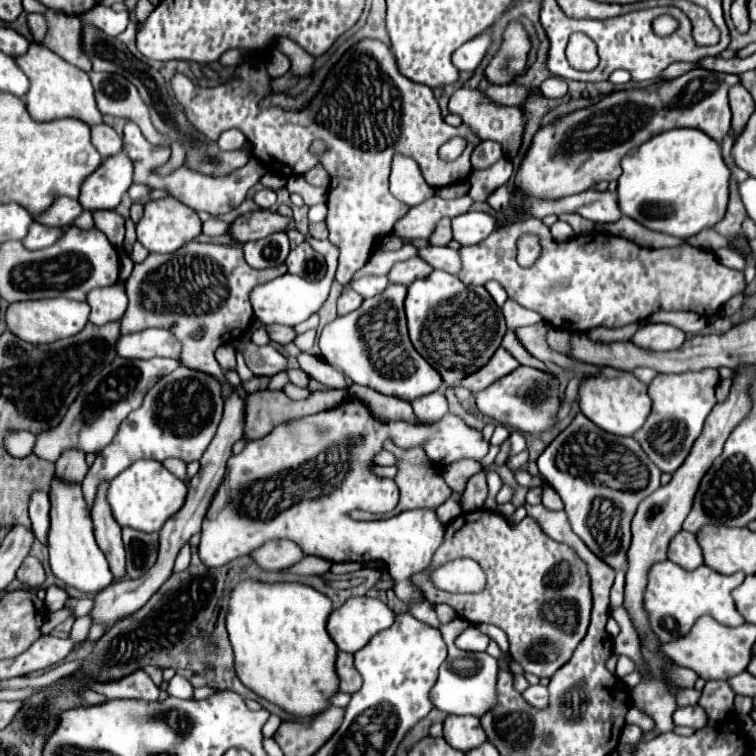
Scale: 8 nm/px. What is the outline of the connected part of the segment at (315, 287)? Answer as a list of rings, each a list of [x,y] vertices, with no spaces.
[[[307,234],[306,240],[309,244],[319,253],[323,253],[325,257],[325,263],[327,265],[327,271],[325,279],[321,281],[303,281],[301,277],[297,275],[291,275],[291,273],[285,273],[269,283],[263,283],[259,287],[255,287],[251,291],[251,305],[253,305],[253,311],[255,311],[255,317],[263,323],[263,325],[273,325],[273,323],[279,323],[279,325],[299,325],[301,321],[309,319],[313,313],[317,313],[321,309],[321,305],[325,303],[327,295],[329,295],[331,285],[335,279],[335,273],[338,266],[338,248],[331,243],[327,243],[327,246],[323,246],[323,241],[312,239]]]

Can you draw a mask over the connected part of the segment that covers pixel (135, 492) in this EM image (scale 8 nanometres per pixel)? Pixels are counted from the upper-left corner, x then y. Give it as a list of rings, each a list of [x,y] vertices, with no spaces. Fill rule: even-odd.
[[[141,459],[109,481],[107,503],[111,505],[113,517],[121,527],[153,533],[159,531],[163,523],[177,513],[177,509],[181,509],[185,495],[187,495],[187,485],[181,479],[169,473],[159,461]]]

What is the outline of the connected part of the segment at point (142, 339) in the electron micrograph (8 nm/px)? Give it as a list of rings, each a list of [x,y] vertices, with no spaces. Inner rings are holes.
[[[145,329],[131,335],[121,335],[117,353],[125,359],[171,357],[181,361],[181,343],[167,329]]]

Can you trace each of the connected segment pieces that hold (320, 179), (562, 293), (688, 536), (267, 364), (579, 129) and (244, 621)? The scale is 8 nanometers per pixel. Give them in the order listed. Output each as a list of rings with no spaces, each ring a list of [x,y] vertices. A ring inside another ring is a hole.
[[[321,165],[313,167],[313,169],[307,171],[303,177],[305,177],[305,181],[311,183],[311,185],[317,185],[317,187],[329,187],[329,173],[327,173]]]
[[[525,219],[521,223],[509,225],[509,229],[497,229],[485,241],[473,247],[461,247],[461,263],[463,269],[459,279],[465,285],[485,285],[487,281],[495,279],[505,285],[511,299],[521,303],[527,309],[537,311],[549,325],[571,331],[583,333],[593,327],[625,327],[629,323],[645,321],[649,315],[657,311],[693,311],[703,317],[711,317],[721,311],[721,307],[737,293],[745,289],[743,271],[729,269],[717,261],[711,251],[703,251],[691,245],[671,247],[671,249],[645,249],[627,241],[623,237],[615,237],[603,231],[593,231],[585,235],[577,235],[569,241],[557,243],[553,241],[549,227],[543,225],[539,219]],[[523,233],[535,233],[541,241],[541,255],[533,263],[533,267],[521,267],[515,261],[517,255],[517,241]]]
[[[679,531],[669,543],[669,561],[681,565],[687,571],[697,569],[703,563],[703,553],[697,543],[697,535],[689,531]]]
[[[239,339],[237,349],[243,353],[247,367],[253,375],[275,375],[287,369],[287,357],[281,355],[273,345],[255,345],[253,341]]]
[[[693,69],[677,79],[663,79],[647,89],[613,91],[595,105],[557,117],[535,133],[515,173],[515,191],[519,191],[519,195],[529,193],[559,199],[595,187],[599,181],[615,181],[621,175],[621,159],[631,149],[675,127],[701,129],[721,143],[731,131],[729,87],[735,83],[739,83],[737,75]]]
[[[257,579],[239,581],[229,595],[225,623],[235,653],[235,671],[241,683],[263,699],[287,709],[293,715],[313,717],[327,709],[329,697],[337,693],[337,645],[327,633],[327,619],[331,611],[331,599],[303,583],[263,583]]]

